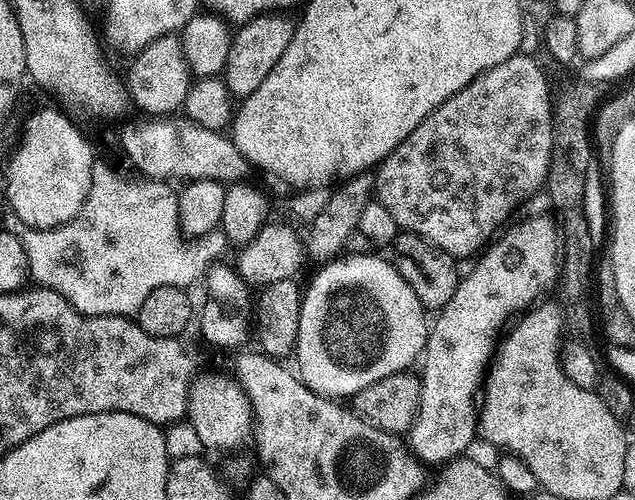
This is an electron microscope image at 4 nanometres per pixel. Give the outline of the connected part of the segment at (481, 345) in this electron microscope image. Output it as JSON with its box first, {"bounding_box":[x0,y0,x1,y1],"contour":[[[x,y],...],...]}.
{"bounding_box":[406,220,558,467],"contour":[[[551,220],[541,225],[520,225],[497,245],[490,247],[487,248],[488,254],[476,267],[461,278],[450,303],[446,303],[446,307],[435,314],[428,330],[428,341],[424,344],[424,370],[418,373],[420,406],[406,434],[406,445],[411,456],[428,467],[439,467],[469,452],[468,444],[473,437],[475,439],[478,431],[478,392],[494,352],[496,331],[510,313],[531,306],[539,298],[536,296],[547,285],[549,288],[558,276],[558,234]]]}

